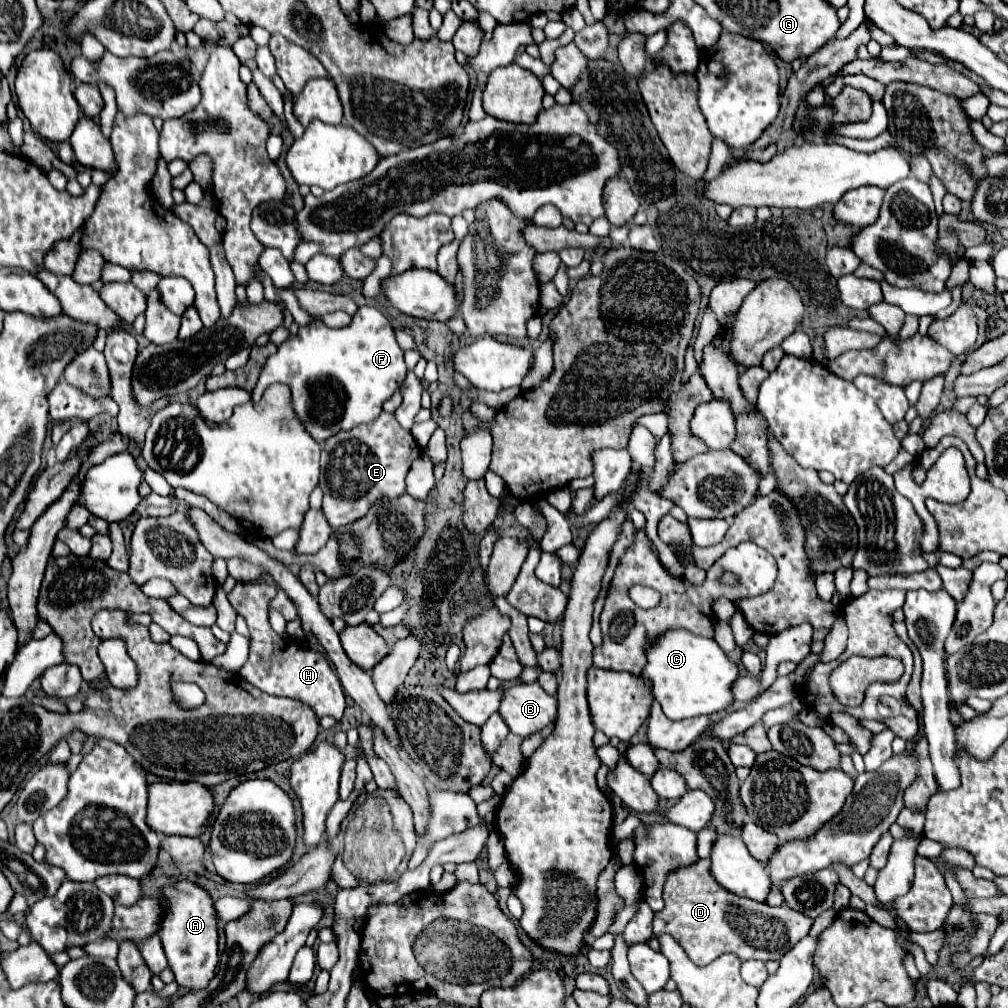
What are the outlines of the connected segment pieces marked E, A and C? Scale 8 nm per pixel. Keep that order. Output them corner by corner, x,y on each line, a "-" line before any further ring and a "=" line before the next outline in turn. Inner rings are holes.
382,412
370,424
360,424
328,438
322,450
320,488
324,490
322,510
330,526
340,528
352,524
364,518
374,504
396,500
406,494
406,474
418,454
418,444
412,434
388,412
=
180,882
174,888
166,888
164,900
168,902
168,912
160,926
160,940
168,958
168,964
176,976
180,988
190,994
196,994
208,986
218,964
218,932
216,932
216,914
212,898
206,890
198,888
192,882
=
666,630
656,638
656,642
648,644
648,654
646,654
646,666
640,674
646,682
650,682
650,692
654,700
660,702
664,714
670,720
684,720
692,716
712,716
714,712
722,712
728,706
732,706
734,698
730,694
730,684
738,678
738,668
736,664
720,650
720,646
704,636
692,634
690,630

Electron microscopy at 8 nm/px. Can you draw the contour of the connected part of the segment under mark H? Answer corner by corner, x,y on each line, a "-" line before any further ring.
264,582
236,584
234,590
228,594
232,608
246,618
248,630
250,630
250,656
248,656
248,662
240,668
240,676
266,694
302,700
320,718
328,714
340,720
344,714
346,702
344,702
344,690
340,686
336,672
332,670
332,666
328,664
326,656
320,650
314,652
306,644
296,642
284,634
276,634
272,630
266,608
274,596
276,596
276,588

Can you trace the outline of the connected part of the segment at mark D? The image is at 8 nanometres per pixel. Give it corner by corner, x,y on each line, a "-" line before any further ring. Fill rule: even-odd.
698,860
692,866
684,866
682,870
672,870
672,874
668,874
664,882
662,898
664,908
654,916
654,936
672,934
672,938
676,938
676,942
684,948
684,952
696,966
710,964
712,960
728,952
736,954
740,960
780,960
800,938
808,934
812,926
812,918
788,908
786,904
768,906
766,902
756,902
730,894
710,876
710,860

